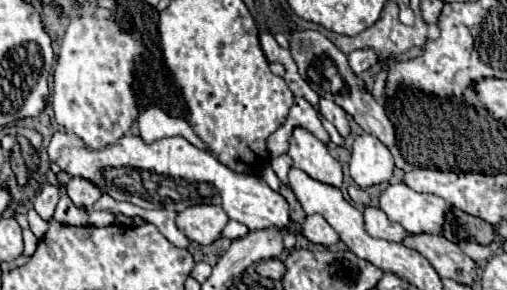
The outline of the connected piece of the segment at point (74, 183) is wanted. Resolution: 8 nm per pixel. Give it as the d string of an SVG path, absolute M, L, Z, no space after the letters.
M71 178L65 188L67 188L67 196L73 200L73 204L77 208L85 208L85 210L91 208L101 196L99 188L95 188L93 184L87 184L87 180L79 180L79 178Z

